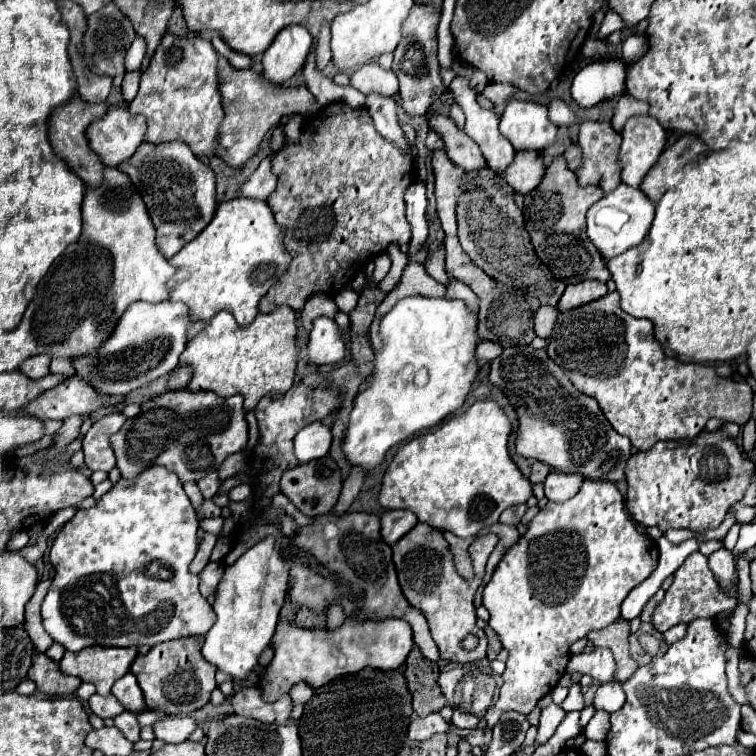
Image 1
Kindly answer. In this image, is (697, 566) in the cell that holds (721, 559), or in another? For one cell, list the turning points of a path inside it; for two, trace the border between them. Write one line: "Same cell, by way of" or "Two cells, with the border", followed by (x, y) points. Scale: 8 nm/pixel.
Two cells, with the border (707, 557), (708, 566), (712, 574), (714, 574), (714, 578), (718, 581), (720, 590), (726, 596), (735, 599), (738, 606)

